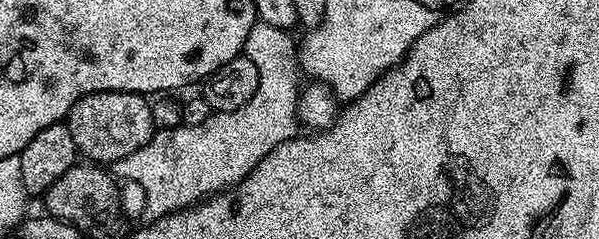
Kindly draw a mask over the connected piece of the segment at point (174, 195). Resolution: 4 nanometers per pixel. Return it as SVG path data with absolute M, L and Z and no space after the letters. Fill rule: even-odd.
M256 22L246 39L245 56L256 62L258 85L256 94L240 106L240 110L231 112L216 112L199 125L177 126L175 128L158 128L154 136L144 146L135 150L126 158L120 158L112 165L112 172L119 181L131 180L142 187L142 196L146 199L146 212L151 221L160 219L173 212L181 212L183 208L191 207L215 192L225 192L227 188L235 187L276 150L284 142L294 139L300 132L298 116L298 98L300 83L300 65L298 63L298 44L290 37L291 33L280 26L268 26Z

